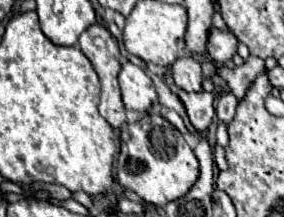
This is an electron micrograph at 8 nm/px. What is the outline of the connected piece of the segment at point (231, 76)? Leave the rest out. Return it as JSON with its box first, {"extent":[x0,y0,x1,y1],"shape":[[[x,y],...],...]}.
{"extent":[207,55,265,100],"shape":[[[207,55],[207,61],[213,63],[213,67],[217,69],[217,73],[225,79],[225,83],[229,85],[229,89],[233,91],[233,94],[239,100],[245,96],[247,89],[251,89],[251,85],[255,83],[255,77],[265,69],[263,59],[253,57],[253,55],[251,55],[243,65],[236,66],[233,69],[227,67],[225,63],[217,63],[217,61],[213,61],[209,55]]]}

